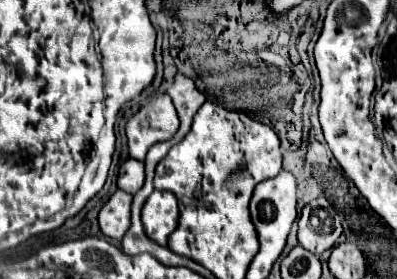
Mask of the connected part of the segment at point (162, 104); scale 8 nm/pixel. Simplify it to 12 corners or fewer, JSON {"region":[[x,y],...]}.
{"region":[[169,95],[143,105],[125,123],[129,157],[171,139],[179,117]]}

